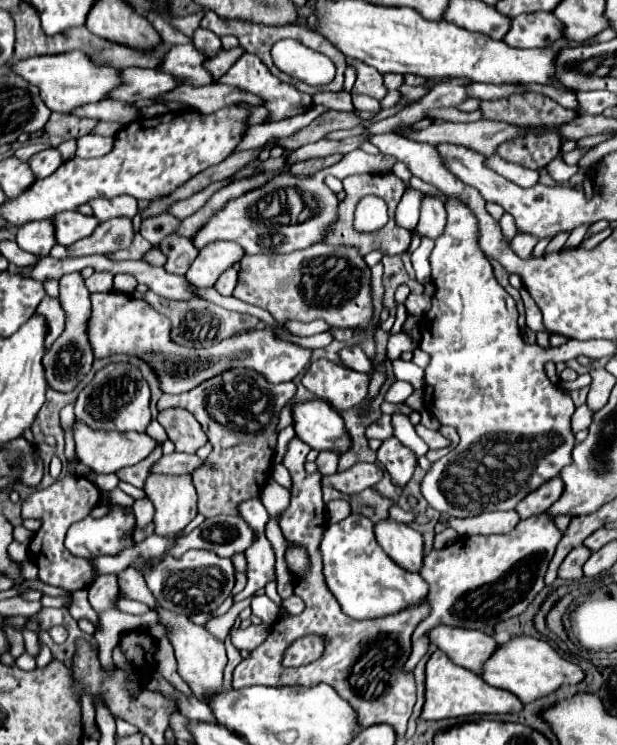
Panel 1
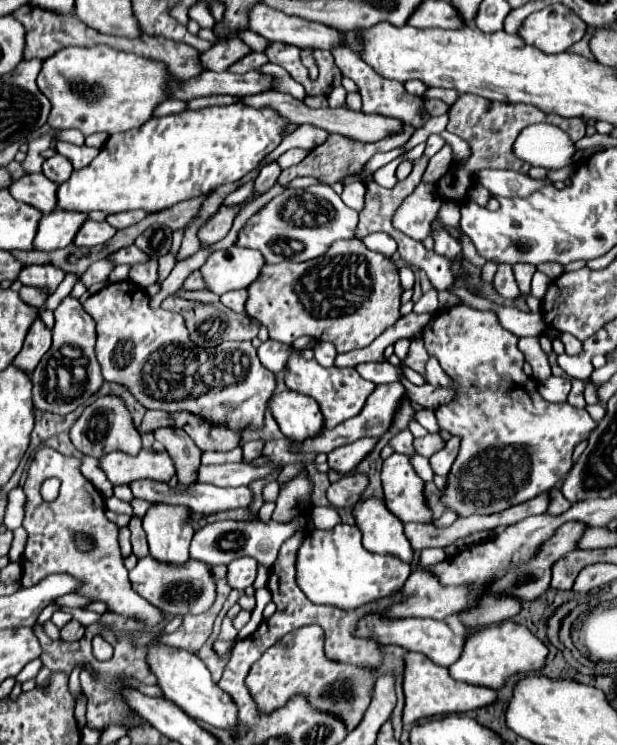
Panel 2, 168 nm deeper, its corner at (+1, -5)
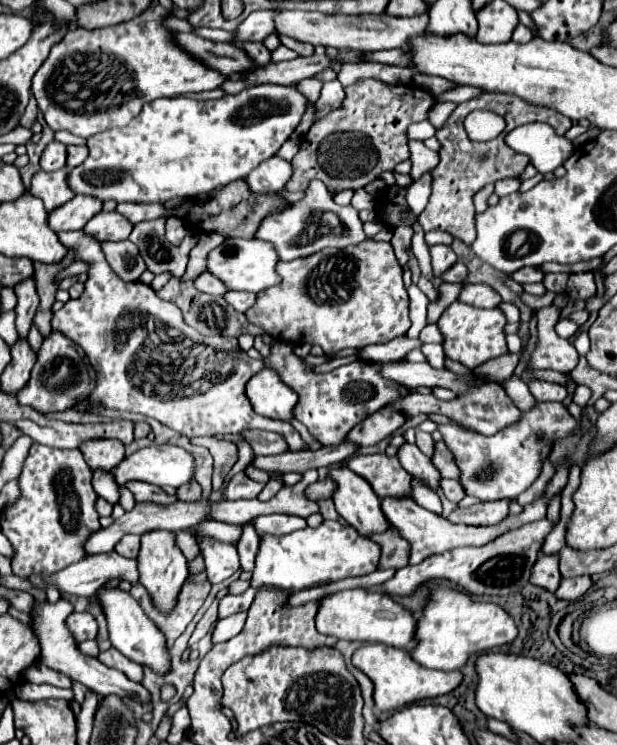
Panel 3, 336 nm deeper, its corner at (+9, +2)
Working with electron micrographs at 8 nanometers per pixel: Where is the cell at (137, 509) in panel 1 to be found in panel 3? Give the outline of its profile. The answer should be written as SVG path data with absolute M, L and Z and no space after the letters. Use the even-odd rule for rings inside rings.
M124 535L116 547L116 553L124 555L124 557L136 557L140 549L140 535Z

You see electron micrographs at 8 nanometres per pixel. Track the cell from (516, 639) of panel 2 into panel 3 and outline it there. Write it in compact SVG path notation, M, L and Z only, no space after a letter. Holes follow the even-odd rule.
M436 587L432 599L424 609L422 619L418 621L418 647L412 651L412 659L424 667L438 671L456 671L468 665L480 653L492 651L500 645L512 643L518 637L518 627L514 619L496 603L472 601L466 593Z

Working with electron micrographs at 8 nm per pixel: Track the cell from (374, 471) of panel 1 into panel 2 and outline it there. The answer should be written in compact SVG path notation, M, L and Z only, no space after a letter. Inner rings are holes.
M346 474L338 482L330 484L326 498L334 508L354 506L360 500L366 486L368 486L368 478L364 474Z

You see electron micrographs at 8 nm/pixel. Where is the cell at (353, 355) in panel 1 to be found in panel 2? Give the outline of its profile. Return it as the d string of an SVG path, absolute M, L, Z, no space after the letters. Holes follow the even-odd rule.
M366 362L356 366L358 374L362 378L374 382L374 384L390 384L390 382L400 382L404 378L402 366L392 366L388 362Z

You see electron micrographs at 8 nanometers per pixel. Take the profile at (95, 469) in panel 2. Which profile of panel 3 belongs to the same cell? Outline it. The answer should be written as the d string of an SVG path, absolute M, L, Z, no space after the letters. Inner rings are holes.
M94 469L92 471L92 487L94 491L104 497L108 503L118 503L118 485L114 483L114 479L110 477L108 471L104 469Z

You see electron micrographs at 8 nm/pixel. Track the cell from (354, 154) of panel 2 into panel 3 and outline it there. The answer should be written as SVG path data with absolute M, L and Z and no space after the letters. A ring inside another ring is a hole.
M362 79L346 87L342 105L320 117L300 143L300 151L292 159L294 175L286 183L288 191L304 191L310 179L320 179L330 193L340 189L366 187L382 171L392 171L400 161L408 159L406 129L410 123L428 117L434 97L416 85L386 85L374 79Z

